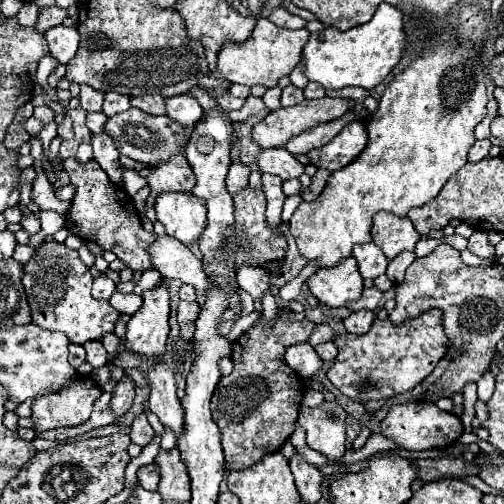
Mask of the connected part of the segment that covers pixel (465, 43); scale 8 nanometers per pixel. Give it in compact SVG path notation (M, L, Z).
M462 5L456 27L458 43L452 43L448 47L440 45L424 51L400 75L394 77L394 81L386 87L376 113L372 113L370 121L366 123L368 145L350 165L330 175L322 195L316 201L302 201L288 223L292 237L296 239L298 249L306 259L316 259L320 267L334 267L338 261L352 255L352 245L372 241L370 225L374 213L394 211L396 215L404 217L412 207L424 205L434 199L444 187L444 183L460 167L466 165L466 155L476 141L474 127L484 119L488 103L484 67L480 63L480 53L486 37L486 11L480 5Z

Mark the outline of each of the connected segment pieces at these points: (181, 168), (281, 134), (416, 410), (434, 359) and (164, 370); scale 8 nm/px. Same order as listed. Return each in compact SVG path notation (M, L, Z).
M176 153L172 161L160 163L152 169L152 175L148 177L148 185L152 191L141 212L143 215L149 207L154 205L156 197L164 191L168 191L168 193L192 191L192 187L196 185L196 177L194 177L194 171L192 171L190 163L186 161L184 153Z
M322 97L322 99L314 99L314 101L308 101L304 99L300 105L294 105L294 107L288 107L288 109L278 109L278 111L272 111L268 113L260 123L254 125L252 129L252 141L260 147L260 149L274 149L274 147L282 147L288 139L304 133L306 129L312 129L320 123L326 123L326 121L332 121L332 119L338 119L340 115L344 115L348 111L348 99L332 99L332 97Z
M412 401L404 405L392 405L386 419L382 421L382 435L396 441L408 451L424 451L427 449L445 450L457 442L458 437L464 433L460 417L454 413L442 411L436 407L436 403L428 401Z
M430 309L420 317L402 321L400 325L394 325L390 319L374 319L370 331L364 335L340 333L334 337L338 355L328 369L328 379L352 401L386 401L420 385L446 355L446 343L448 339L442 327L440 309Z
M154 363L148 371L148 383L150 383L150 399L148 399L150 411L156 413L158 419L180 437L184 409L180 405L180 399L176 397L174 369L168 367L166 363Z

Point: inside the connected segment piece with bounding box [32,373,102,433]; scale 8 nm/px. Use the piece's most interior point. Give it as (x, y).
(71, 406)

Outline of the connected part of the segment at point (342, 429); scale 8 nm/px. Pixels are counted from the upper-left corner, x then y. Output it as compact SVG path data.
M324 401L318 407L300 407L298 423L308 433L308 447L338 463L346 451L346 411L338 403Z

